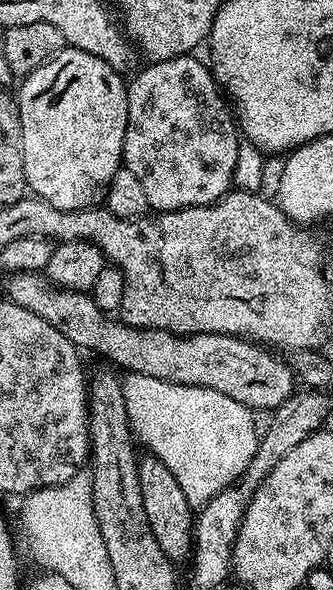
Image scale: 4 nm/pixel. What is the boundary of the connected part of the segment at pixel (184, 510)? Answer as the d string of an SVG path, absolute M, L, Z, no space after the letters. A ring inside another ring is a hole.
M144 455L137 460L138 483L142 487L142 507L146 507L146 519L150 519L150 531L158 539L158 547L167 555L169 561L187 562L192 556L194 544L194 506L188 502L182 491L182 483L174 479L174 471L166 467L160 459Z

